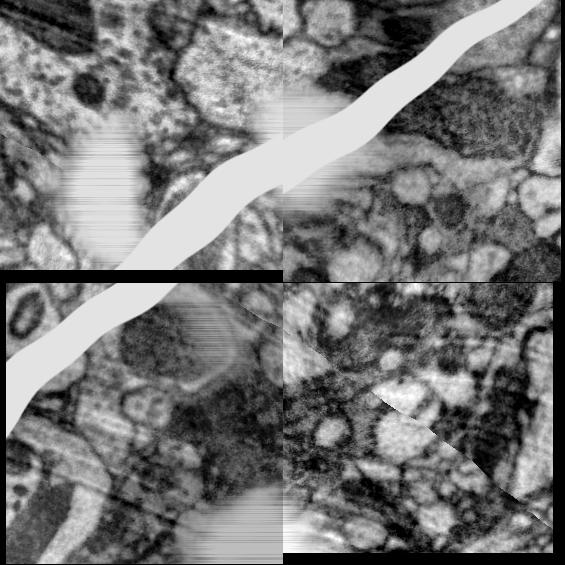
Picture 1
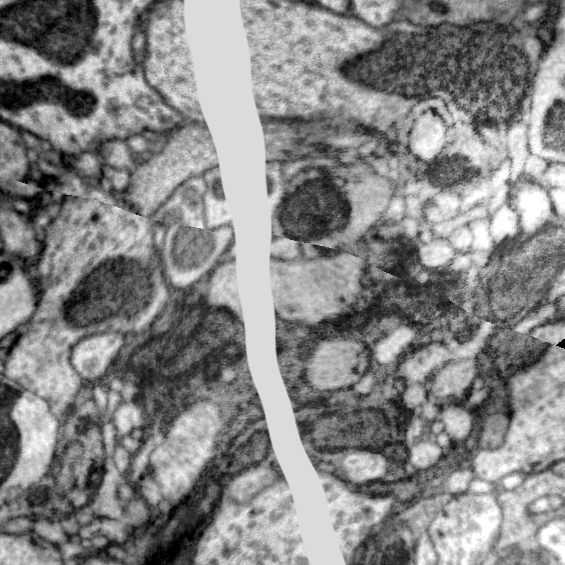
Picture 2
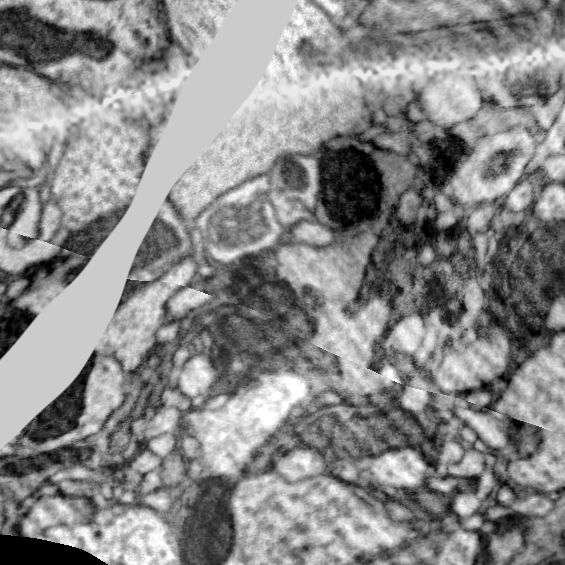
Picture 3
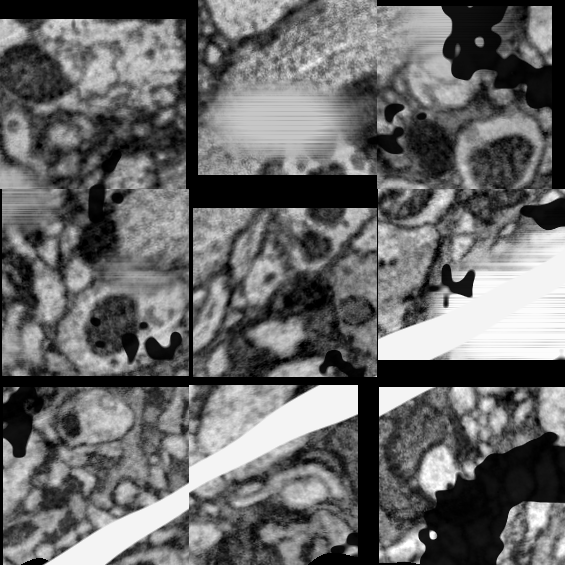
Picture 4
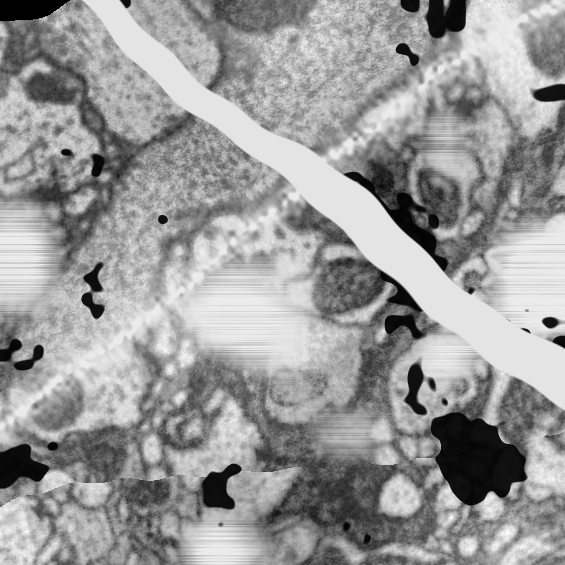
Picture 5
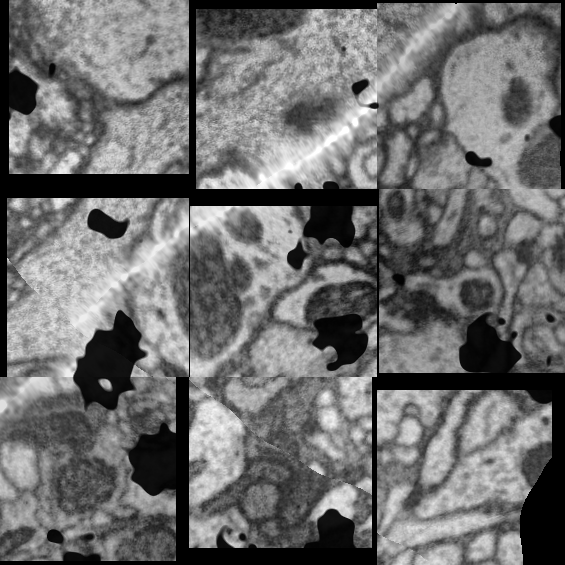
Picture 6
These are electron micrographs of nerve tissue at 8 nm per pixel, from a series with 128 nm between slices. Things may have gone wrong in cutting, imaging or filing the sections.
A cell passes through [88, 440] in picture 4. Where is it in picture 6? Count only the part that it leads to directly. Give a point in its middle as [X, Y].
[20, 462]

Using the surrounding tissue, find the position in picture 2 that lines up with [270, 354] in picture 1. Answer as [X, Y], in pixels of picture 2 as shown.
[206, 277]

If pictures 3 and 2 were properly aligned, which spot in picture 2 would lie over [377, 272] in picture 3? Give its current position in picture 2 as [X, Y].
[375, 286]

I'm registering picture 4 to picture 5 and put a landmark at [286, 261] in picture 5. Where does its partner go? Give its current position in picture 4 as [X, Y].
[368, 168]

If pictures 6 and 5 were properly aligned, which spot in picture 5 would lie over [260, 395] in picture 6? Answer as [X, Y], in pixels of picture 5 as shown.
[308, 408]

